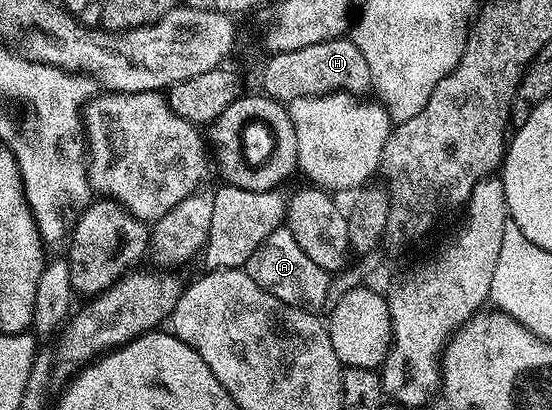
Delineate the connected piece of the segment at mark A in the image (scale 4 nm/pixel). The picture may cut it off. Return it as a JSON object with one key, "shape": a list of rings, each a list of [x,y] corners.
{"shape":[[[285,225],[274,230],[254,251],[245,265],[245,270],[257,285],[266,292],[273,293],[278,300],[285,301],[286,304],[317,313],[327,301],[330,274],[306,256],[292,231]]]}

